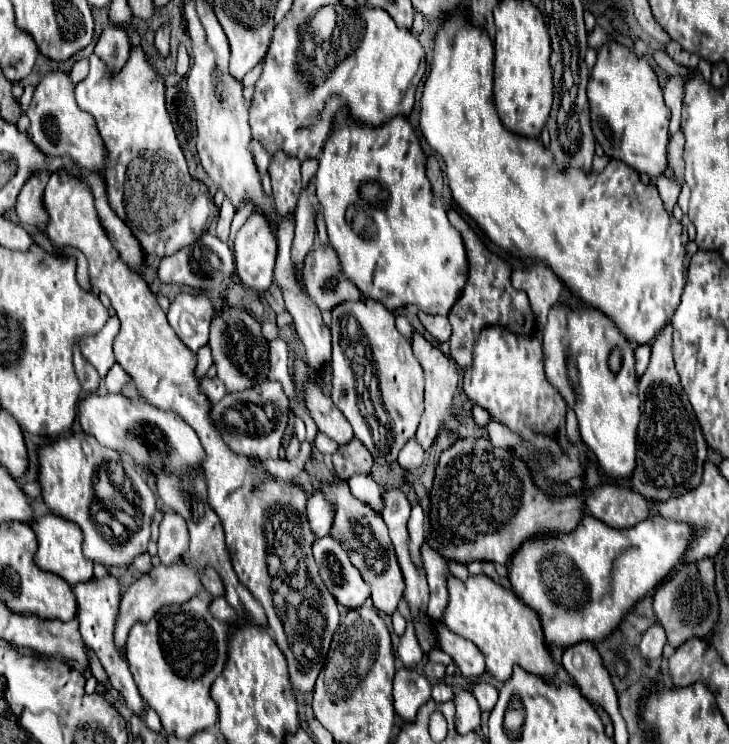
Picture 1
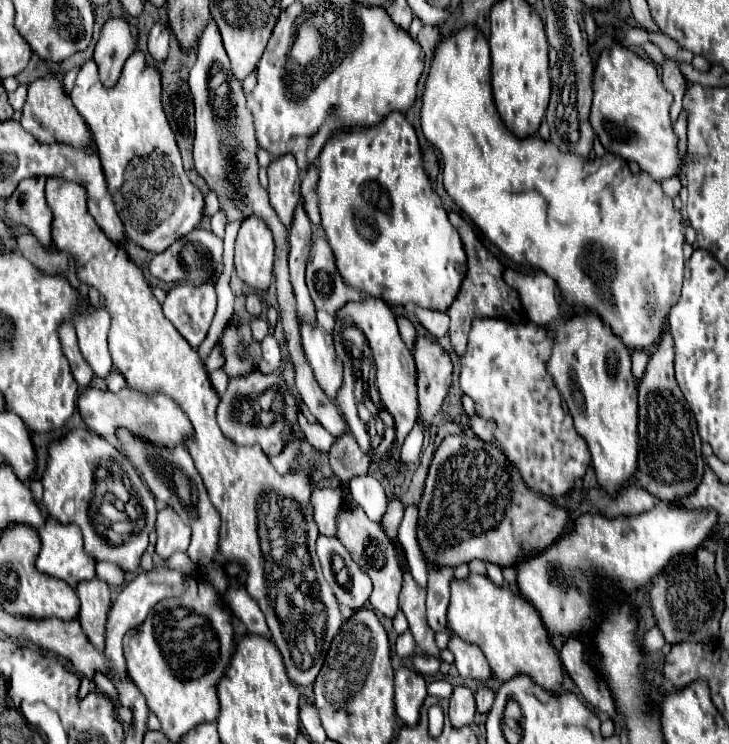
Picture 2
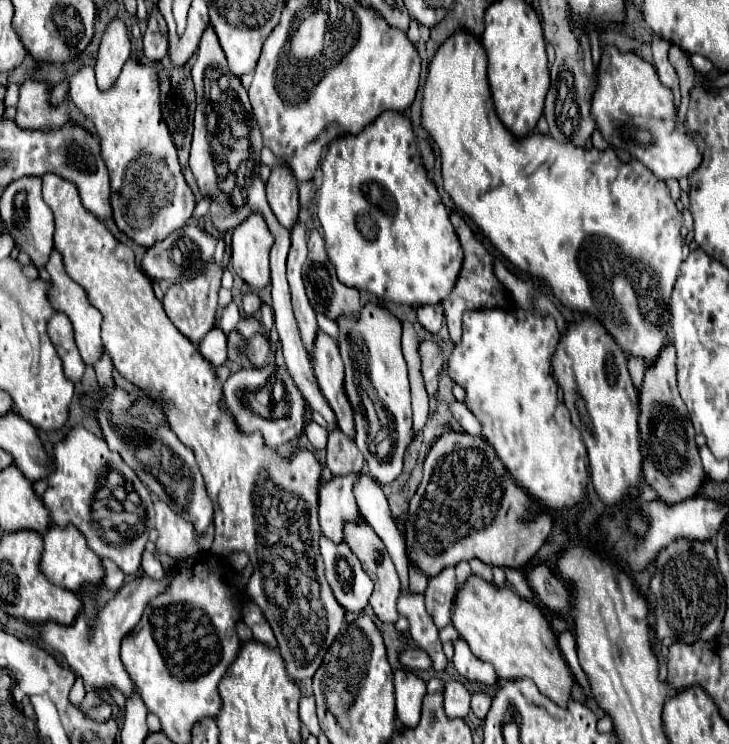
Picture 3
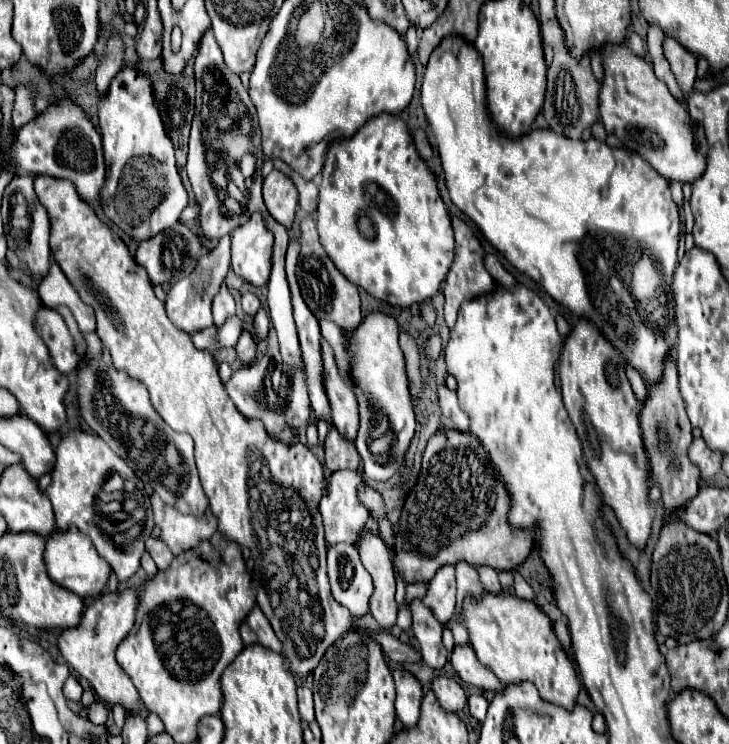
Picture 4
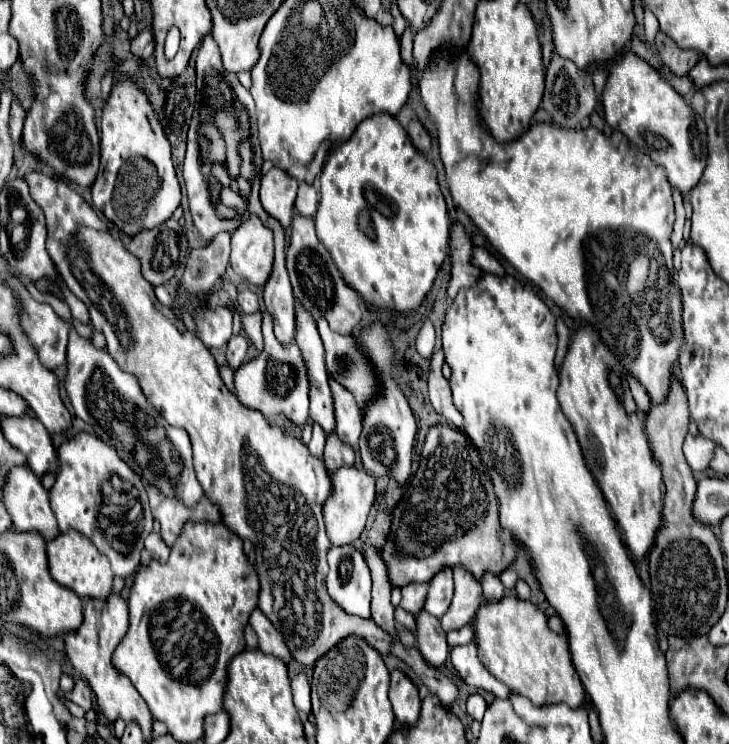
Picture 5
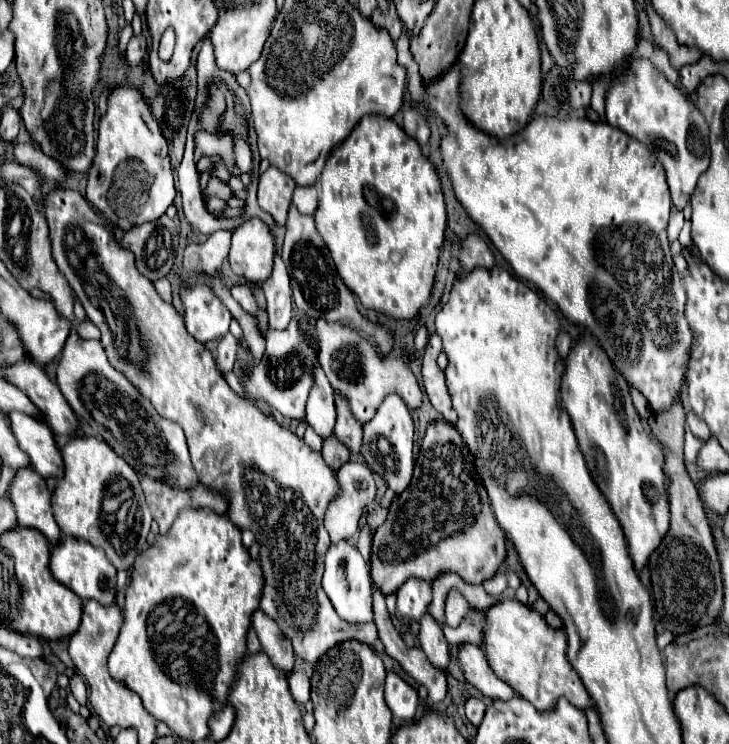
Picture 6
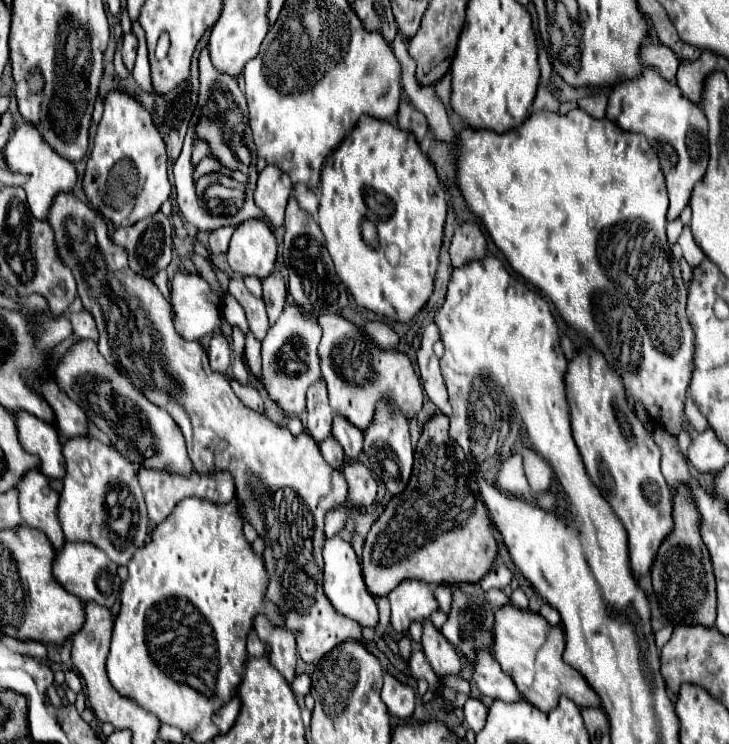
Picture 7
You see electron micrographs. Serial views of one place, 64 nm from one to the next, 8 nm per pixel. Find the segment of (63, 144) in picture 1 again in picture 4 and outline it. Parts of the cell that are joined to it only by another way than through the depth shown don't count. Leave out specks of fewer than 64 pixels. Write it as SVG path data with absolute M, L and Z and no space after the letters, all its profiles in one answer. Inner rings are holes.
M16 86L16 100L14 100L14 112L12 112L12 128L18 130L24 124L28 124L36 116L34 110L34 96L28 86Z

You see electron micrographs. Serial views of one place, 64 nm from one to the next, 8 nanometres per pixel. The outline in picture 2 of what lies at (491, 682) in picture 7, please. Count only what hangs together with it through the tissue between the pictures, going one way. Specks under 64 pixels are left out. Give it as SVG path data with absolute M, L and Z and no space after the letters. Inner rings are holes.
M452 636L448 642L448 648L454 652L456 660L456 668L458 674L462 678L474 678L474 680L488 680L492 678L492 670L484 658L484 654L480 652L480 648L476 648L474 644L464 642L460 636Z

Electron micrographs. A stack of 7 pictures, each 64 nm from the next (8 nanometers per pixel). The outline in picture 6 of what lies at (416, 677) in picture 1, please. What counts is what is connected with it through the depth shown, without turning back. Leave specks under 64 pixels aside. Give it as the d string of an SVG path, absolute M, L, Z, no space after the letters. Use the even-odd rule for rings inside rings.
M388 672L384 686L384 700L394 716L400 720L412 720L418 706L418 694L398 674Z

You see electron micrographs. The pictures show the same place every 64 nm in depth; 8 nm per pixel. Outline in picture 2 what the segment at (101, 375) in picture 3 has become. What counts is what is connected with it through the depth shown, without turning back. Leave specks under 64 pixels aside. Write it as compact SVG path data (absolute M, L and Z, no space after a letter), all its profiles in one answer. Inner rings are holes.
M113 365L110 373L104 378L107 389L110 392L119 392L124 386L127 386L125 378L119 373L117 368Z

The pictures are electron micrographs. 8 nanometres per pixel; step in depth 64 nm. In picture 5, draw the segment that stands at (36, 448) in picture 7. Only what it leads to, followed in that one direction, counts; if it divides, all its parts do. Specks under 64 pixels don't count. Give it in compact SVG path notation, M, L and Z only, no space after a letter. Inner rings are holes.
M24 414L2 418L2 432L14 448L28 456L28 468L32 468L36 476L42 478L44 474L58 472L58 456L52 438L36 416Z

